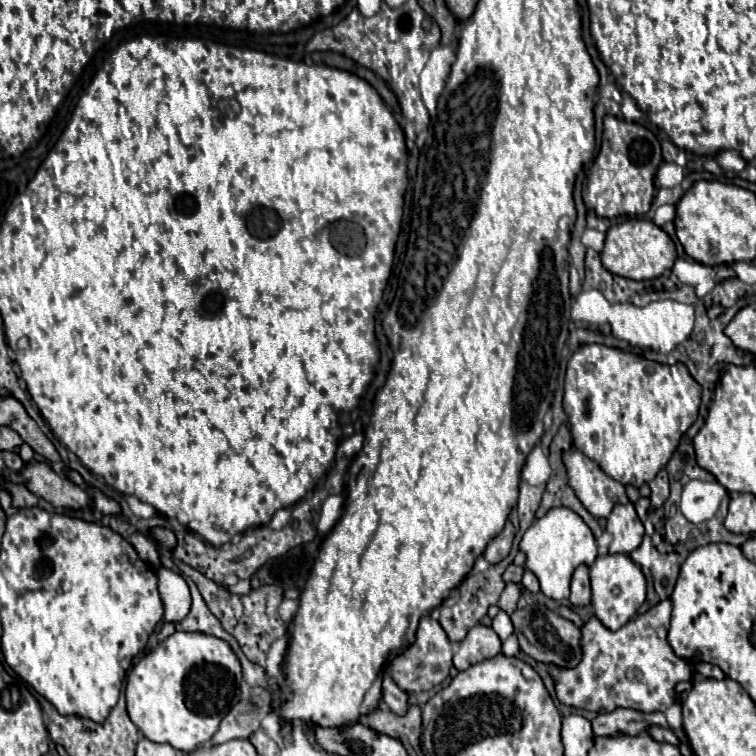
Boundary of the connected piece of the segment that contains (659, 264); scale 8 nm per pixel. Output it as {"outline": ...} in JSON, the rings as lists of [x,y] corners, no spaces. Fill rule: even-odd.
{"outline":[[[632,218],[608,228],[606,244],[604,250],[600,252],[600,258],[604,268],[608,268],[612,274],[630,280],[654,280],[672,268],[676,260],[676,246],[672,238],[654,222]]]}

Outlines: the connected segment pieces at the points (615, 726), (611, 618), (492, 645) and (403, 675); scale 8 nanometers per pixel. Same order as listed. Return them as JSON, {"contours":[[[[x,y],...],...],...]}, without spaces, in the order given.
{"contours":[[[[616,708],[614,712],[602,712],[596,718],[592,718],[592,730],[596,736],[612,736],[616,732],[634,736],[642,730],[648,730],[652,724],[668,724],[664,712],[644,714],[638,710]]],[[[628,554],[598,556],[590,568],[590,582],[592,582],[594,614],[610,630],[618,630],[620,626],[624,626],[638,612],[638,608],[646,598],[646,578],[642,570],[630,560]]],[[[476,624],[458,644],[458,650],[454,652],[454,666],[458,670],[466,670],[472,664],[478,664],[500,654],[500,646],[502,642],[492,628]]],[[[422,616],[422,620],[418,622],[414,644],[410,644],[406,650],[396,654],[386,664],[386,670],[390,672],[392,680],[402,690],[406,690],[406,692],[424,692],[424,690],[432,690],[434,686],[442,684],[448,678],[450,666],[452,666],[452,642],[448,640],[446,632],[438,624],[438,620],[434,620],[432,616]]]]}

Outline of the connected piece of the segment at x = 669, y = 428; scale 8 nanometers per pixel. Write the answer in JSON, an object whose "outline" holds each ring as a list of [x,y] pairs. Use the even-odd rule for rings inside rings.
{"outline":[[[584,344],[578,348],[566,366],[564,378],[564,412],[568,414],[568,426],[572,432],[572,446],[586,458],[594,460],[608,476],[624,485],[640,488],[654,480],[654,476],[666,466],[676,450],[682,434],[697,419],[701,404],[702,387],[688,372],[684,364],[660,364],[610,348],[604,344]]]}

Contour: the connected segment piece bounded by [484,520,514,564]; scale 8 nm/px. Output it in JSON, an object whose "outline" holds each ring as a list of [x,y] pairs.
{"outline":[[[506,520],[504,530],[502,530],[498,536],[494,536],[494,540],[490,540],[490,544],[488,544],[486,552],[484,552],[486,560],[488,560],[490,564],[496,564],[496,562],[500,562],[504,556],[508,556],[510,546],[512,546],[512,540],[514,540],[514,526],[512,526],[510,520]]]}

